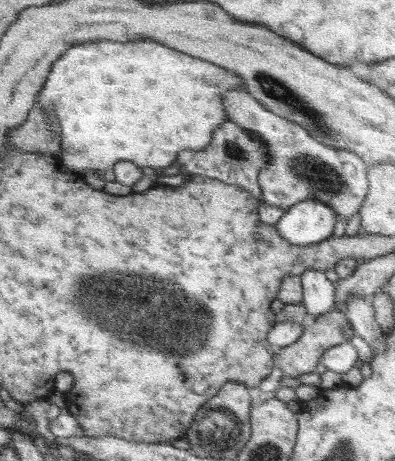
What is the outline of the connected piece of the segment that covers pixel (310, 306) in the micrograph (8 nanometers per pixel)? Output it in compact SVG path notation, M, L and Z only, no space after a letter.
M308 270L301 278L302 303L308 314L320 317L335 308L335 284L331 283L323 272Z

